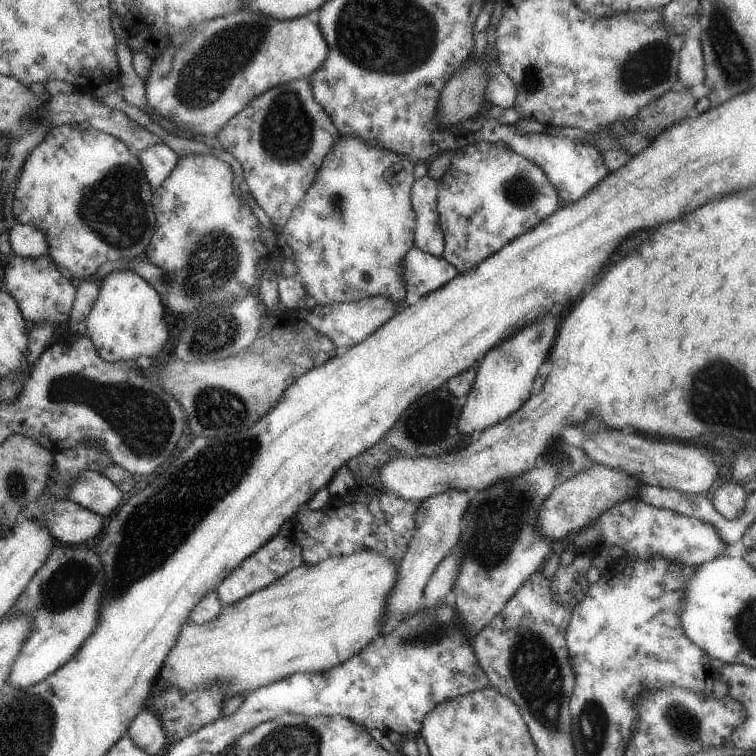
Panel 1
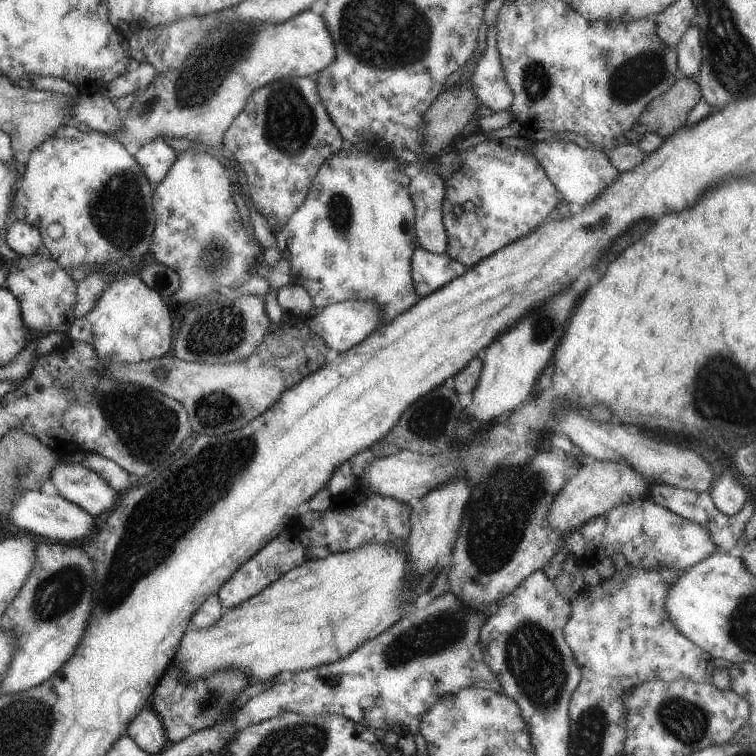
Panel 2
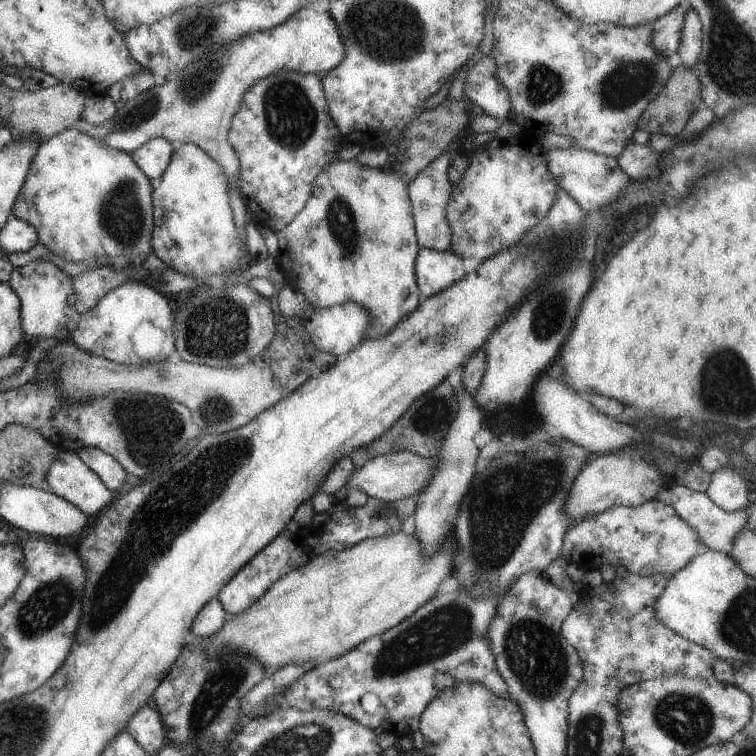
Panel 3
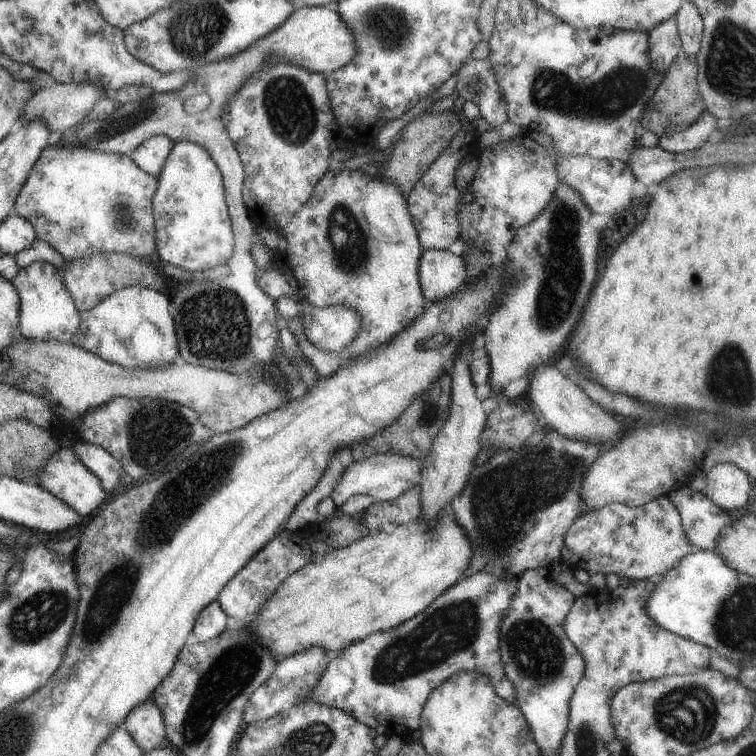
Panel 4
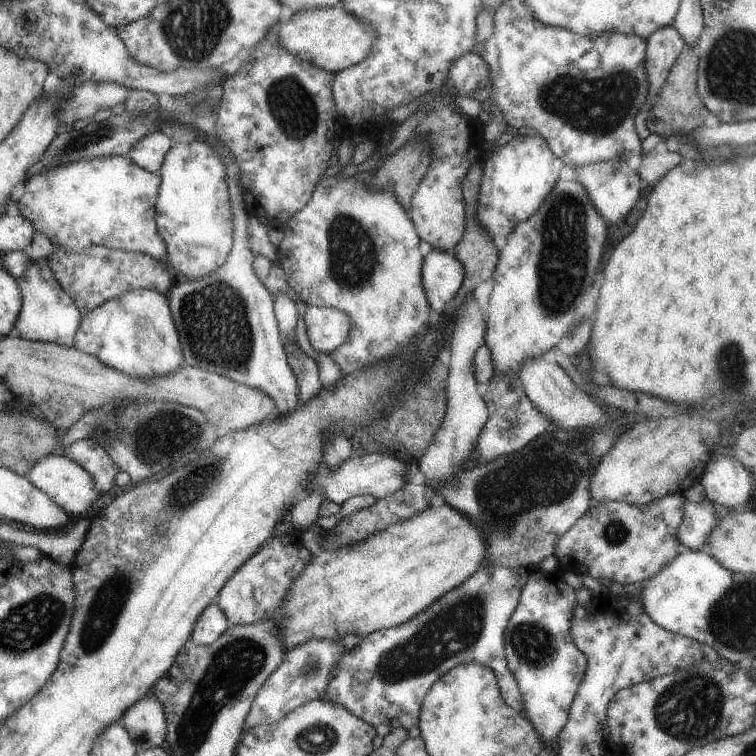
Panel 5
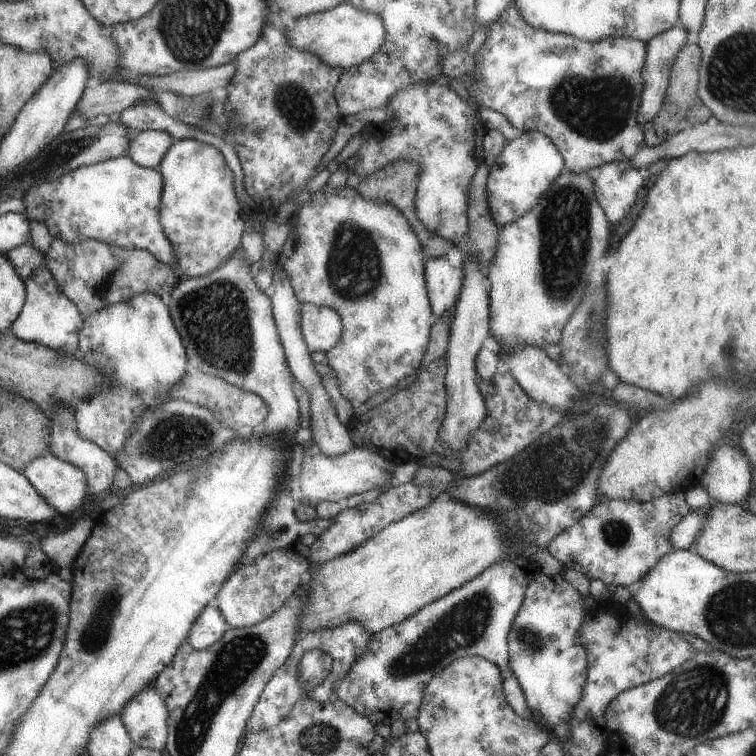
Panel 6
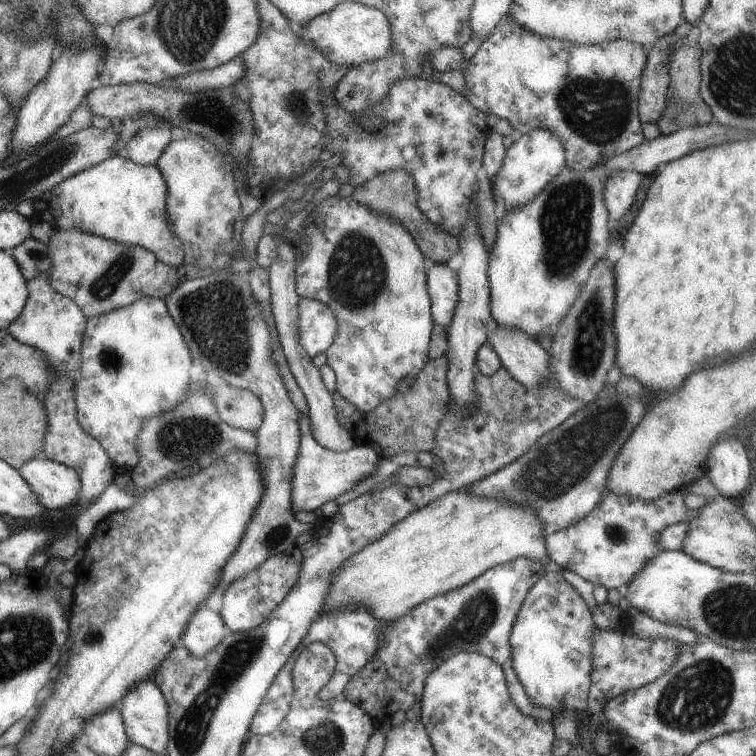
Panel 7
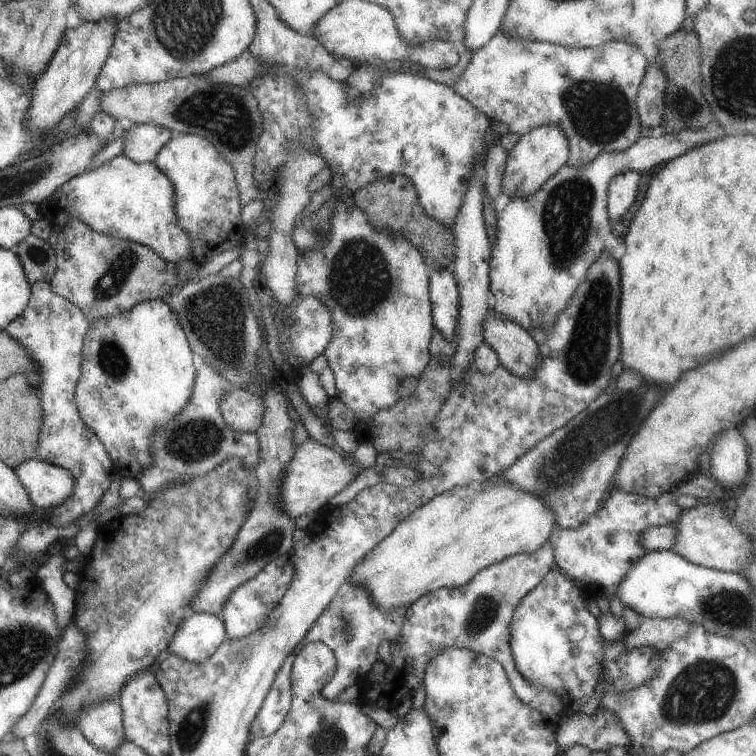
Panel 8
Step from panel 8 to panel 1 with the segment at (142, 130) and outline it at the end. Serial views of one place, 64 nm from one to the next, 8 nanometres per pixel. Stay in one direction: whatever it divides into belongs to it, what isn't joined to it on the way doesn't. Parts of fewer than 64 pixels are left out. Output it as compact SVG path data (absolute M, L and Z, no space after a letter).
M156 143L140 151L137 158L153 190L164 183L179 160L178 154L164 143Z

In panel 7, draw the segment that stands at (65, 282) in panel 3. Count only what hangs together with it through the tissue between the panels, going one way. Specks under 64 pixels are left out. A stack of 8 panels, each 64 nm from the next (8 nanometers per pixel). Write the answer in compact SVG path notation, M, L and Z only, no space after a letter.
M42 272L36 278L28 280L26 284L29 292L26 304L20 316L8 326L7 330L18 342L40 350L48 366L52 366L52 386L48 386L43 402L48 426L40 457L54 460L79 472L80 498L76 503L78 507L88 506L112 484L116 466L100 446L100 442L80 428L76 416L74 387L80 379L80 348L87 318L71 298L57 293L52 288L49 273Z

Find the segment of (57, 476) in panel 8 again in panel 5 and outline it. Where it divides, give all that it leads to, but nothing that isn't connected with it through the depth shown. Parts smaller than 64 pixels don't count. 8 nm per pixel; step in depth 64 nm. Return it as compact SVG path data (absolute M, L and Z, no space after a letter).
M52 454L47 457L40 458L26 474L28 482L32 483L40 492L48 495L66 514L72 514L74 517L83 517L86 514L92 515L97 499L100 497L100 490L96 490L96 484L92 480L92 476L84 470L82 466L78 466L76 462L72 462L66 456L61 454Z

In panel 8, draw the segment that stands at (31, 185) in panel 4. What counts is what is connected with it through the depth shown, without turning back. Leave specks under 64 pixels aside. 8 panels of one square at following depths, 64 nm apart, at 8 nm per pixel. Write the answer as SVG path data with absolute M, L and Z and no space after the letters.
M114 156L112 160L100 164L94 170L87 170L80 175L68 180L62 186L62 190L55 190L52 194L52 202L58 206L58 210L64 210L64 218L80 218L80 222L86 222L88 228L100 232L100 234L110 234L122 240L130 240L148 246L165 261L180 264L182 259L191 258L193 252L192 238L186 230L178 226L176 212L174 212L174 186L168 180L168 176L163 173L153 162L137 163L127 156Z

